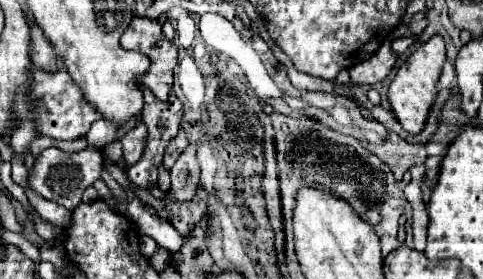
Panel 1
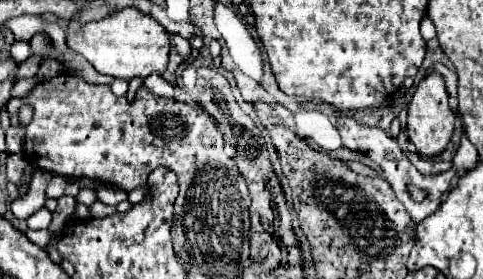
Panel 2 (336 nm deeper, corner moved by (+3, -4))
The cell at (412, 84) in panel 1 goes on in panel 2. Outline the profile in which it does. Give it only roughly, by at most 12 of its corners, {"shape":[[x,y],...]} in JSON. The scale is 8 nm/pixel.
{"shape":[[429,73],[407,107],[407,135],[439,155],[453,133],[445,79]]}

